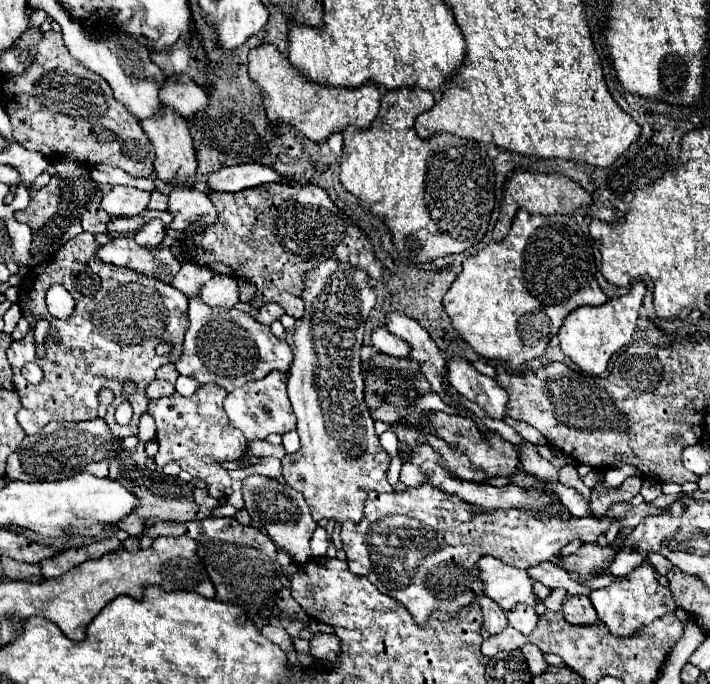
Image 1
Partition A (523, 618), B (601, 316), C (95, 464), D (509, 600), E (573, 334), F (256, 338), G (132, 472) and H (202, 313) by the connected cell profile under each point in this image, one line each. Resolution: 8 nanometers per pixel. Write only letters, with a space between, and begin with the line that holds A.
A
B E
C
D
F H
G

